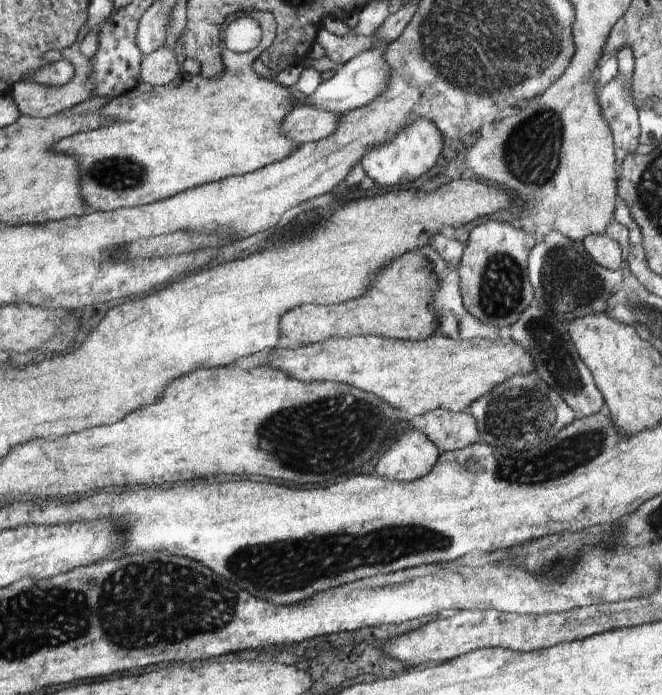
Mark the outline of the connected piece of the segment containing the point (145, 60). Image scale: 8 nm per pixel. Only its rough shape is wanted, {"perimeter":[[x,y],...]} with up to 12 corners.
{"perimeter":[[169,48],[143,55],[141,81],[172,84],[180,63]]}

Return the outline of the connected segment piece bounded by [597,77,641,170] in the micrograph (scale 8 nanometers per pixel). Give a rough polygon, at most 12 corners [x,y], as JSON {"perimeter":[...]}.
{"perimeter":[[626,79],[600,86],[616,170],[640,143],[639,110]]}

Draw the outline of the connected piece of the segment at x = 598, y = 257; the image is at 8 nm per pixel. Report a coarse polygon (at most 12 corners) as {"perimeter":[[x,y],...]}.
{"perimeter":[[589,233],[585,252],[608,271],[619,271],[622,250],[606,234]]}

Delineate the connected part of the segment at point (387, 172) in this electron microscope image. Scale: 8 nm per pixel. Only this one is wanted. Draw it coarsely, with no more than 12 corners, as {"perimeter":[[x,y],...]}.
{"perimeter":[[416,118],[360,160],[374,187],[414,182],[444,146],[440,129]]}

